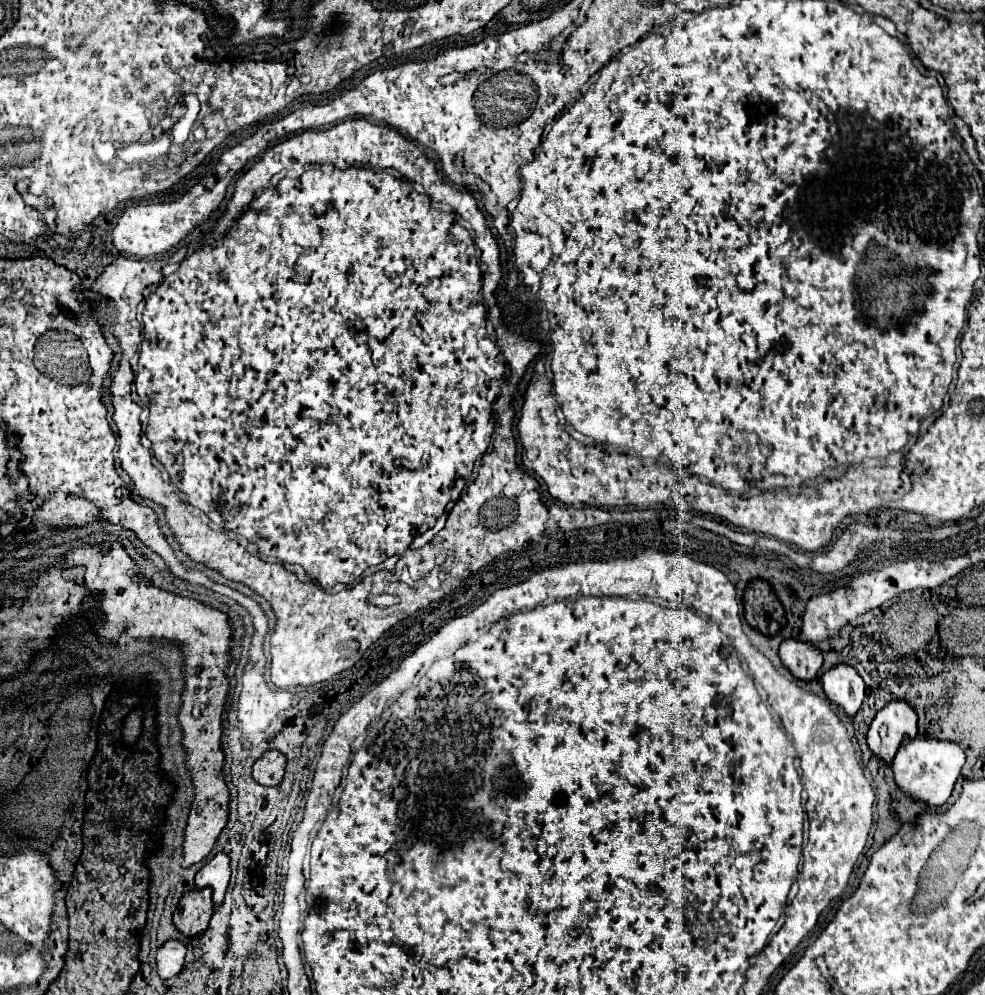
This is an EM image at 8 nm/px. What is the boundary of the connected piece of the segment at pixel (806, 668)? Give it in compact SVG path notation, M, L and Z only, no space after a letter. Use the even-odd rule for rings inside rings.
M787 639L779 647L779 657L783 665L791 671L793 677L801 681L813 681L817 677L817 671L823 663L821 651L809 643L801 643L795 639Z

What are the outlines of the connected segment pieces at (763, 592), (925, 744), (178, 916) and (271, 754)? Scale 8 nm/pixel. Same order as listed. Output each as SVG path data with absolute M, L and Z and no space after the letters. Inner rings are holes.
M755 579L743 593L745 619L763 635L777 635L787 625L783 607L767 581Z
M911 739L901 745L893 759L893 775L897 787L911 797L917 803L923 803L927 807L941 807L951 797L953 785L961 773L961 767L965 763L965 753L957 743L939 741L939 739Z
M209 887L193 889L187 895L183 895L177 911L173 913L173 925L185 937L197 937L207 931L211 915L213 915L213 901Z
M271 749L261 755L261 759L255 761L253 765L253 779L261 785L279 785L283 775L285 775L285 755L277 749Z

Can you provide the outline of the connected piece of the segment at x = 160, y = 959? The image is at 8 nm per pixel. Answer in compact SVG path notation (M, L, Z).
M167 941L159 951L157 951L157 967L159 967L159 977L161 979L171 979L183 969L183 959L185 959L185 945L181 941Z

